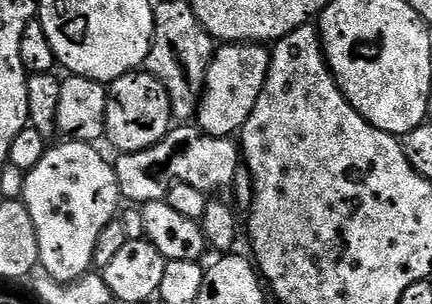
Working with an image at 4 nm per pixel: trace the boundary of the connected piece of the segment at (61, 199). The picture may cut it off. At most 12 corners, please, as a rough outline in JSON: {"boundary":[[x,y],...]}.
{"boundary":[[95,144],[47,146],[21,200],[41,270],[94,267],[119,214],[113,162]]}

